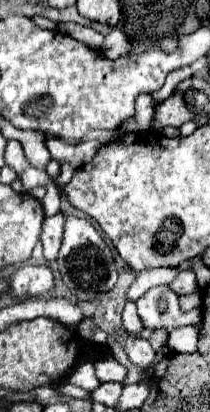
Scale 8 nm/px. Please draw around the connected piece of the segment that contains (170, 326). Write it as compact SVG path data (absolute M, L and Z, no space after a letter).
M163 286L151 288L145 296L141 296L137 300L137 308L141 324L151 330L165 328L167 334L171 334L171 330L191 324L189 312L181 310L177 296L169 296L163 308Z

